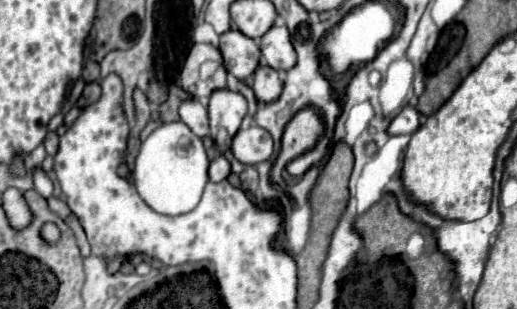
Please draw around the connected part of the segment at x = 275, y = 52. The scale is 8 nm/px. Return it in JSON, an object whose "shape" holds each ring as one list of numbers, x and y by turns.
{"shape":[[274,25,270,31,260,39,260,51,264,61,274,69,290,69,296,65,296,53,290,43,290,33,286,25]]}

